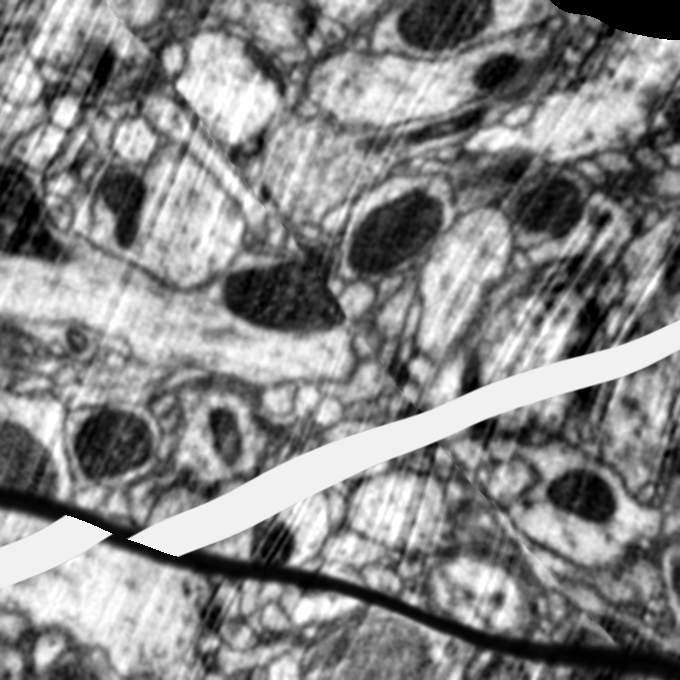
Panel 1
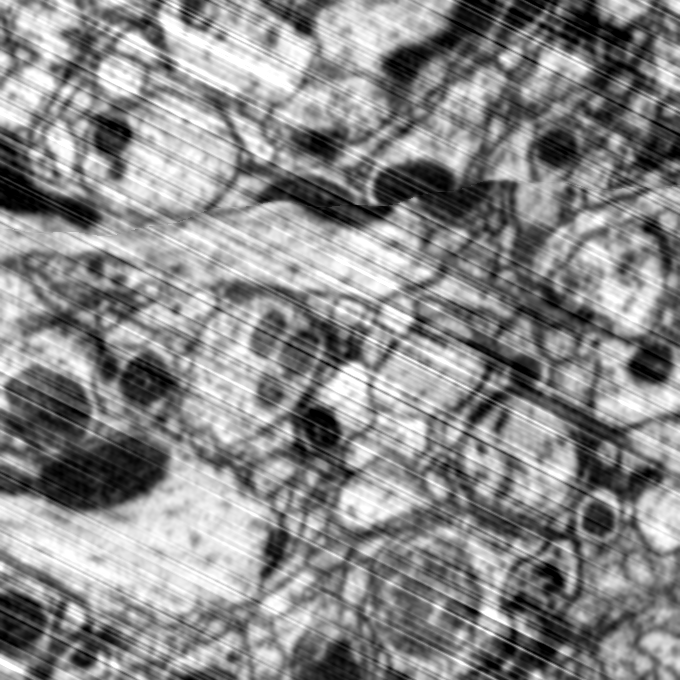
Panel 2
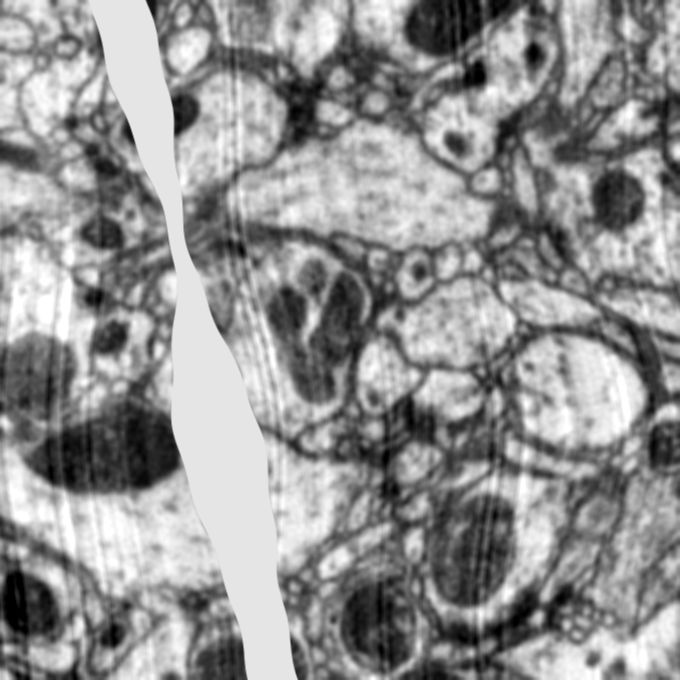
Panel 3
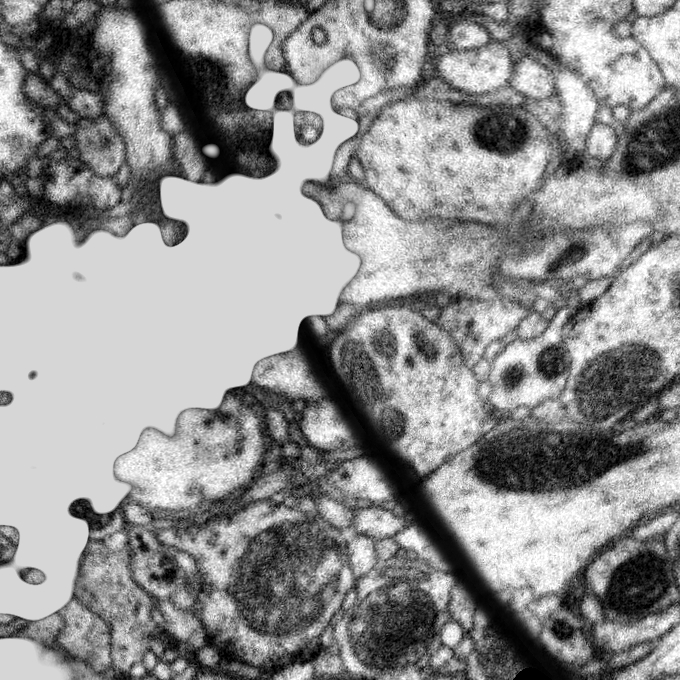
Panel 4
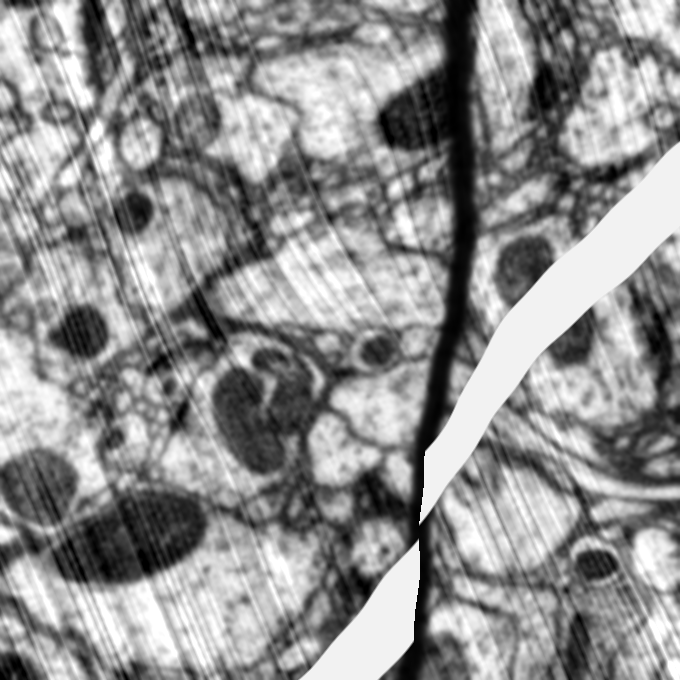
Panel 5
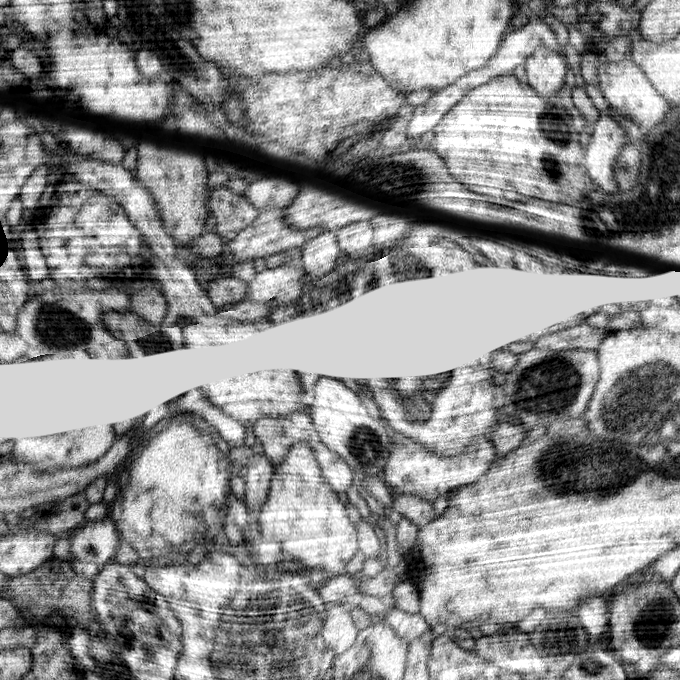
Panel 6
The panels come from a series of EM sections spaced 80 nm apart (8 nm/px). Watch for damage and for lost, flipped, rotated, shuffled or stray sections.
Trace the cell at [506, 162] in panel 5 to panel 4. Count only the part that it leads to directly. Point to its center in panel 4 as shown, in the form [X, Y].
[99, 146]

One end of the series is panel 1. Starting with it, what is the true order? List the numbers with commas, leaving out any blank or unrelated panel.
1, 6, 2, 4, 3, 5

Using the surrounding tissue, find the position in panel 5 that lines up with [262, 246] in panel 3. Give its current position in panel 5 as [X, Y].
[218, 344]

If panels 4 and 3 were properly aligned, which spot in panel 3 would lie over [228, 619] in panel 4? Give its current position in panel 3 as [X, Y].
[521, 581]

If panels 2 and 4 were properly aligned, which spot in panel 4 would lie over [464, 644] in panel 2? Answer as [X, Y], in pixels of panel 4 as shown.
[245, 631]

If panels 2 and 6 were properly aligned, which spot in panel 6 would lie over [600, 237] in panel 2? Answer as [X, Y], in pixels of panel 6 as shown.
[104, 198]

